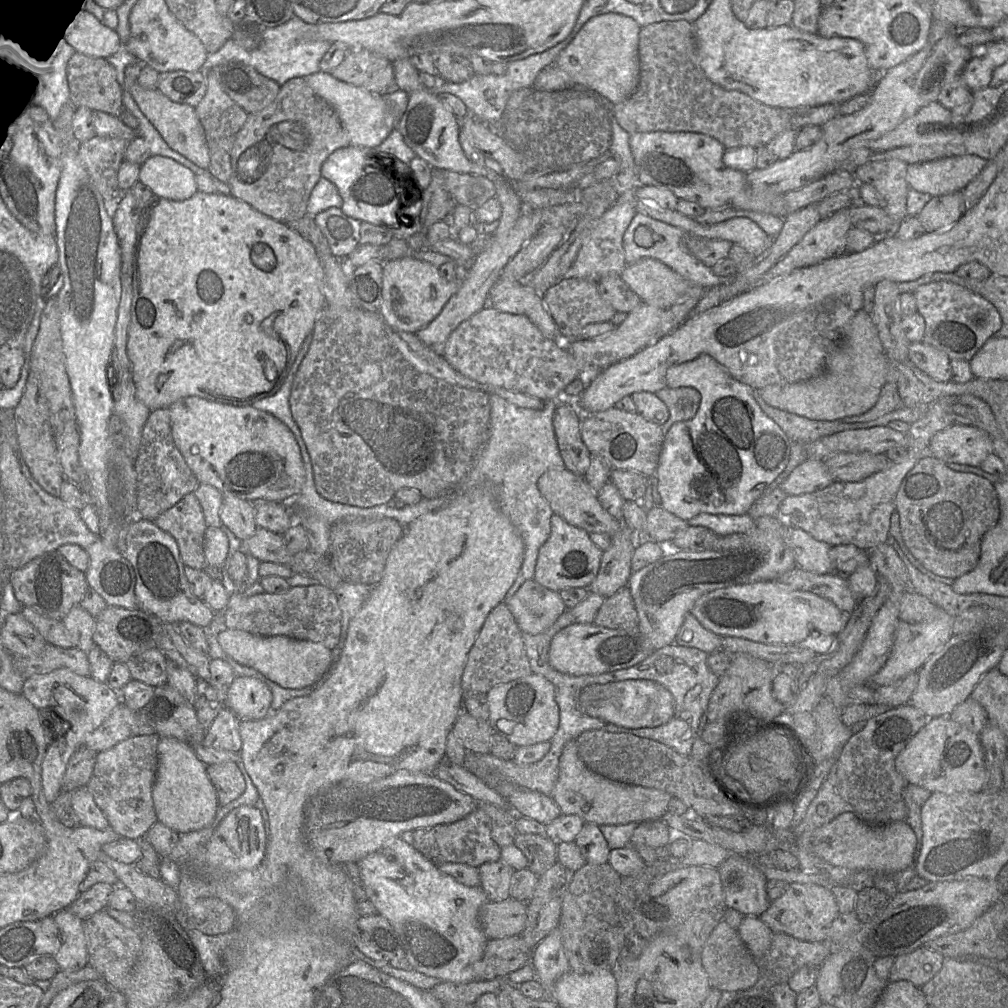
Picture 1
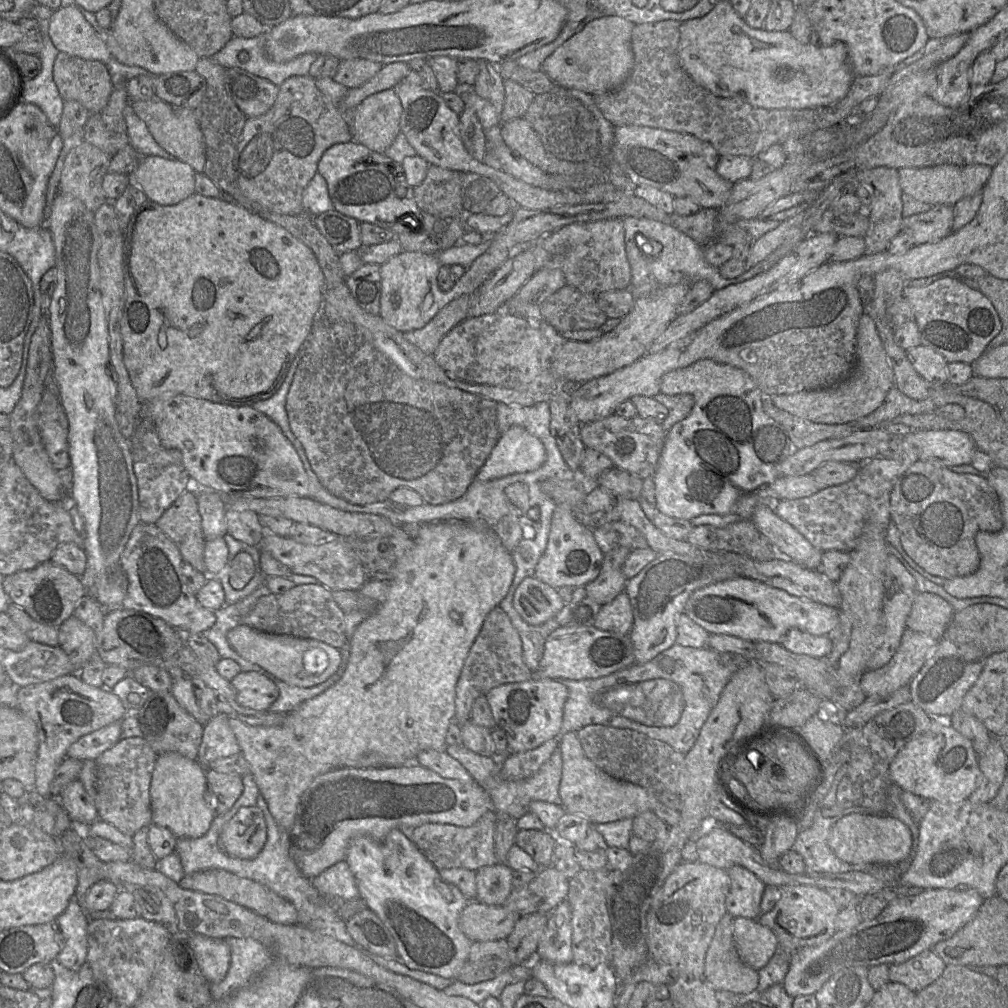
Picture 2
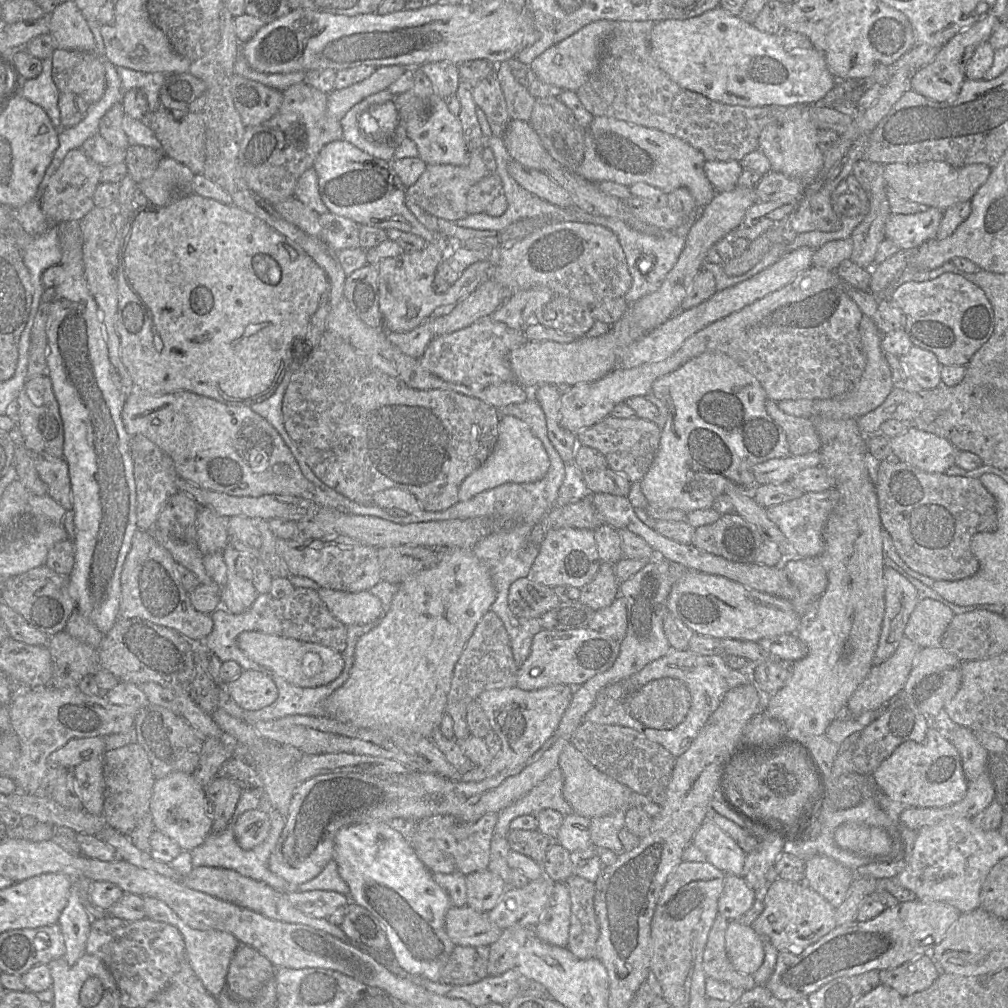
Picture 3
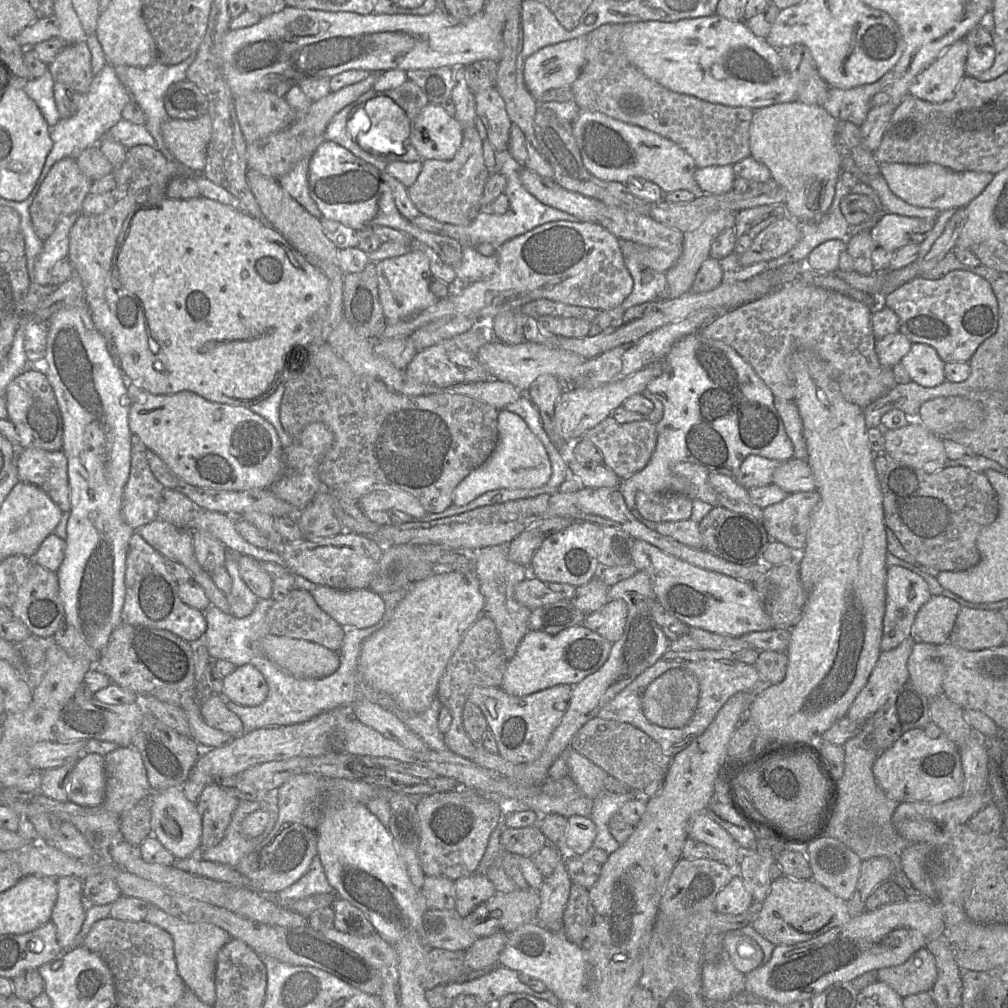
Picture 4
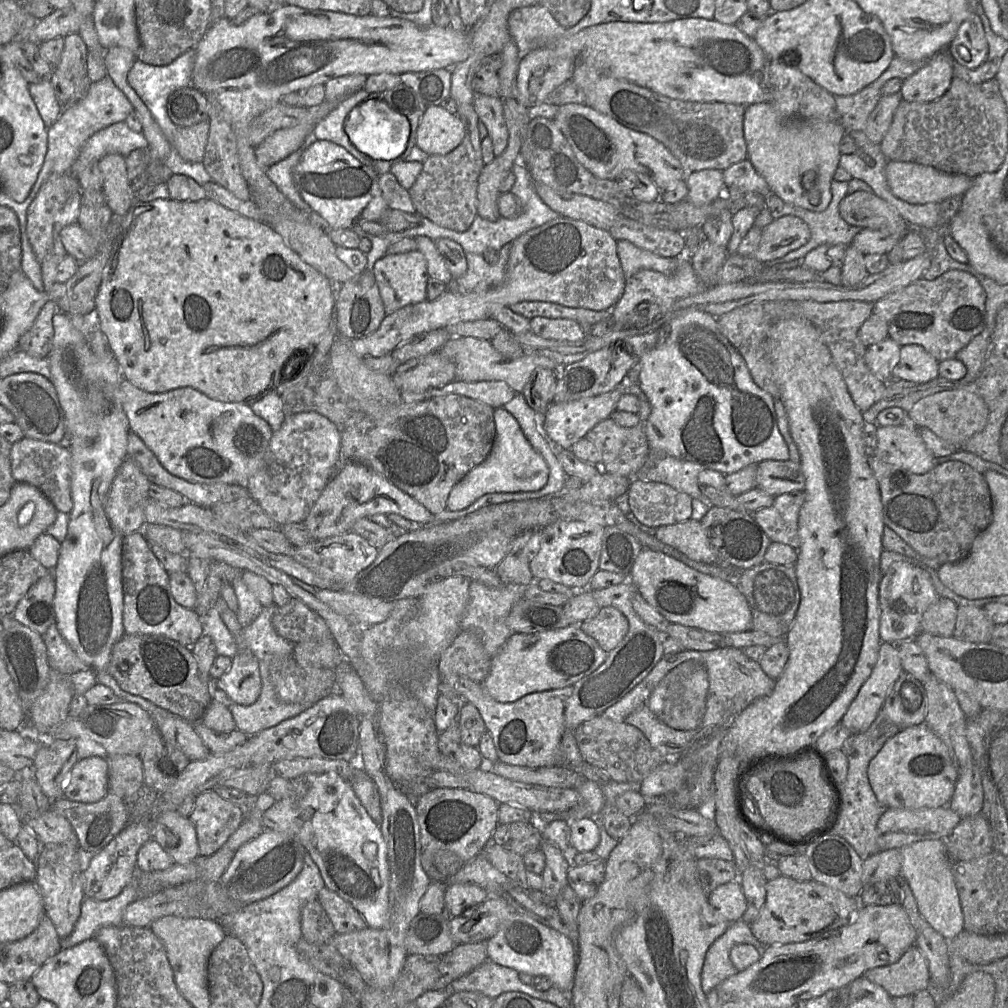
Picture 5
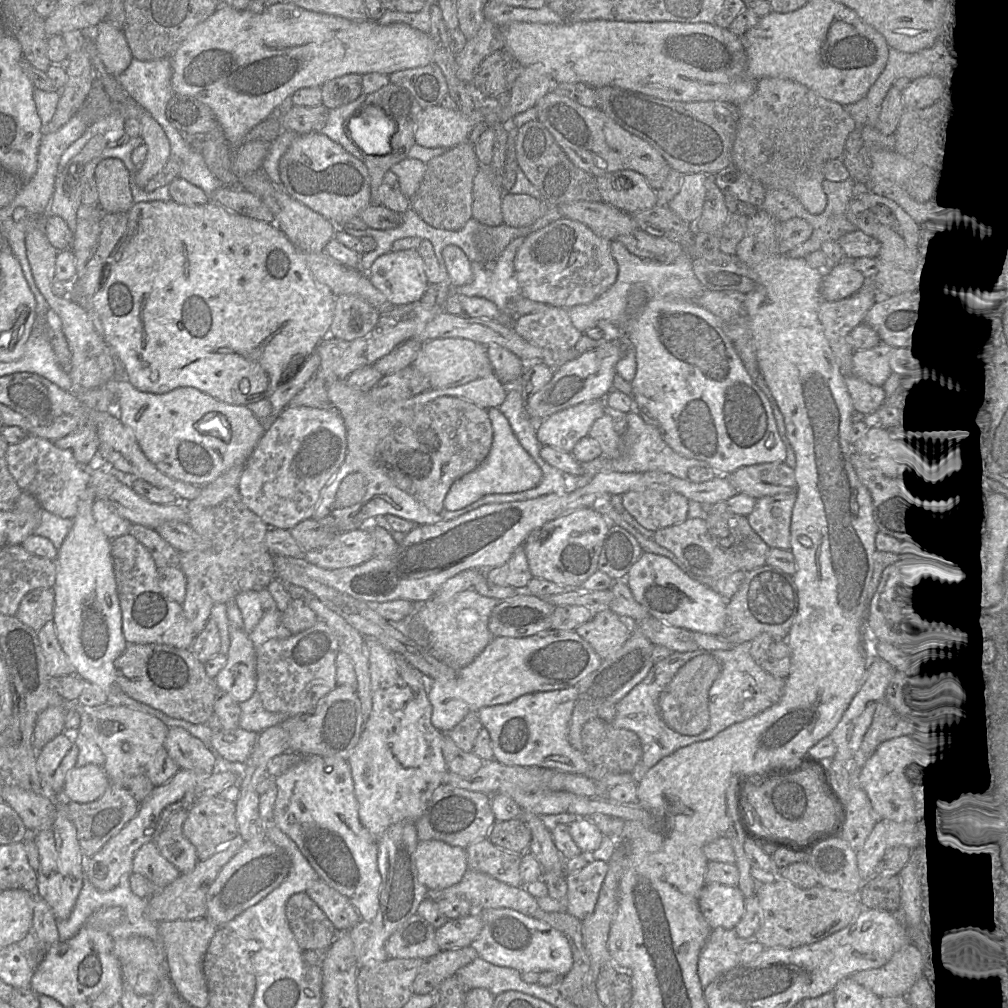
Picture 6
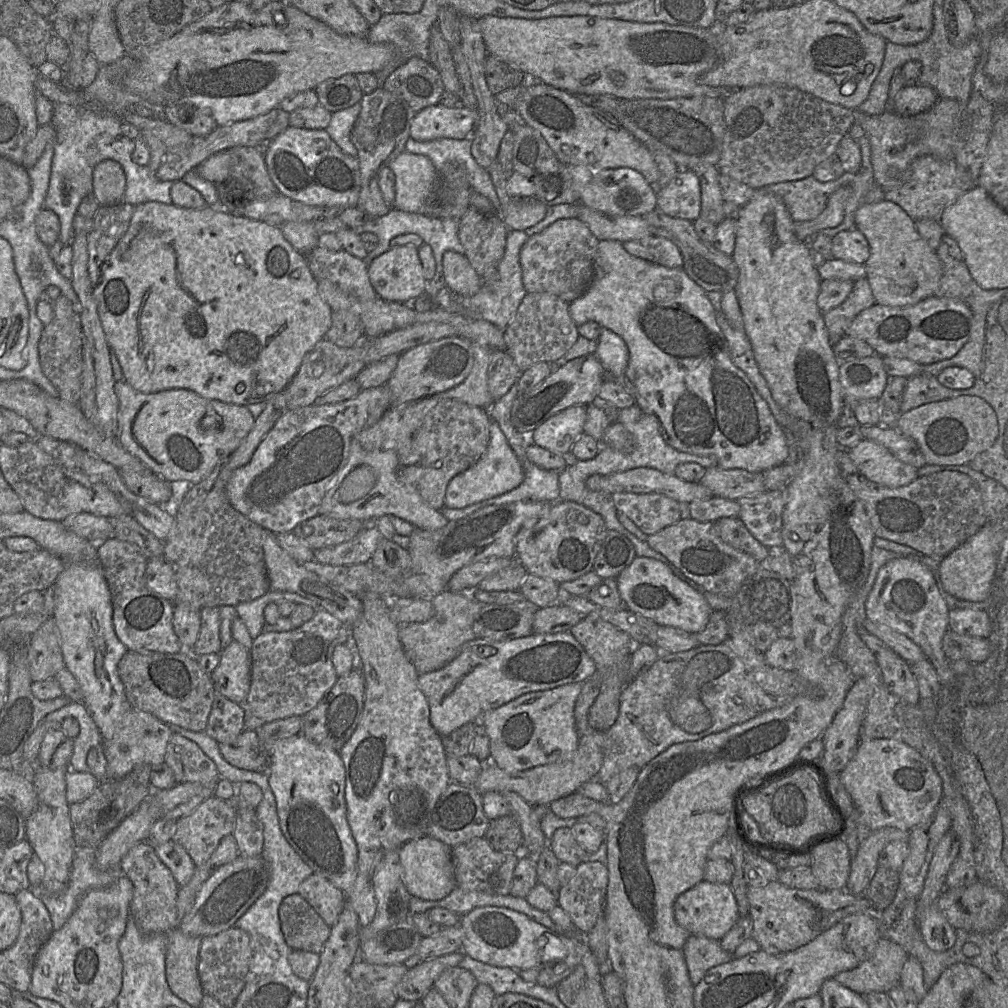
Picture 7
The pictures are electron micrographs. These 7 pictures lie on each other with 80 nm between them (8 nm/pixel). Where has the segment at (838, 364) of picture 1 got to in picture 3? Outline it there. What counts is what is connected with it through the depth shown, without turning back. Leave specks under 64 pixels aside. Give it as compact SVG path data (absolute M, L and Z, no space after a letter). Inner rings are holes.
M863 316L860 324L862 345L866 354L866 366L856 386L845 396L832 399L797 399L776 401L784 412L804 418L827 416L833 418L857 418L878 407L893 389L892 374L881 347L883 335L874 320Z

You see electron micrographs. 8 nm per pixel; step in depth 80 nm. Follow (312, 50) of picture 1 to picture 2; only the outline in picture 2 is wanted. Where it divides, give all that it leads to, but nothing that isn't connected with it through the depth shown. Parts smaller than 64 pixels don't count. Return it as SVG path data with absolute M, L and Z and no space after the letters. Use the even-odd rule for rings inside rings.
M266 32L251 38L234 36L212 58L224 68L238 67L265 78L277 86L280 86L291 76L308 75L312 63L319 56L316 53L304 53L286 62L274 62L266 57L264 45Z

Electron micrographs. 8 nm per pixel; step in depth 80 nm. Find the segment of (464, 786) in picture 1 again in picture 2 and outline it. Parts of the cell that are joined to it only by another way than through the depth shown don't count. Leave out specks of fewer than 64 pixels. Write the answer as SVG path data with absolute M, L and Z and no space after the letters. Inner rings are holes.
M424 750L416 756L418 765L447 779L461 782L475 781L470 773L445 751Z

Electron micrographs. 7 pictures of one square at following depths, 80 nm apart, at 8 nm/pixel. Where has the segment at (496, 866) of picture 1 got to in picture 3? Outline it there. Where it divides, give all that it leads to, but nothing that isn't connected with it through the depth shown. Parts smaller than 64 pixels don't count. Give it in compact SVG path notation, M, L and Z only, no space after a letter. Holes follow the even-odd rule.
M488 869L466 876L466 905L479 912L493 909L508 888L504 880Z

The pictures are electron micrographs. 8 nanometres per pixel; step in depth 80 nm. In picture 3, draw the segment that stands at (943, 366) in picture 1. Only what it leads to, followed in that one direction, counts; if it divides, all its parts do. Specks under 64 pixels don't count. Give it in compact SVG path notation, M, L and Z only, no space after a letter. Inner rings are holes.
M914 345L900 356L900 360L920 388L932 389L942 385L942 365L932 351Z

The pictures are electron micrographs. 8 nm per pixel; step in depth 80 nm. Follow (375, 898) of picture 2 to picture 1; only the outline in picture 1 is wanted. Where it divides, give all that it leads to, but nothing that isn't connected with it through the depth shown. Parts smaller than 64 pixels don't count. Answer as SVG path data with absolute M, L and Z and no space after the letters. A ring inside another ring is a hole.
M400 837L394 838L388 841L384 847L380 850L368 854L357 862L362 886L366 892L367 899L369 899L376 907L378 914L385 917L396 933L398 934L406 957L411 964L412 968L418 972L421 972L427 976L435 977L441 980L441 982L454 982L454 983L469 983L477 981L475 976L475 964L479 962L484 954L486 942L488 941L486 935L480 927L478 920L478 912L480 907L489 902L488 897L482 887L467 887L457 882L453 877L442 873L436 864L422 855L413 845L406 843Z

